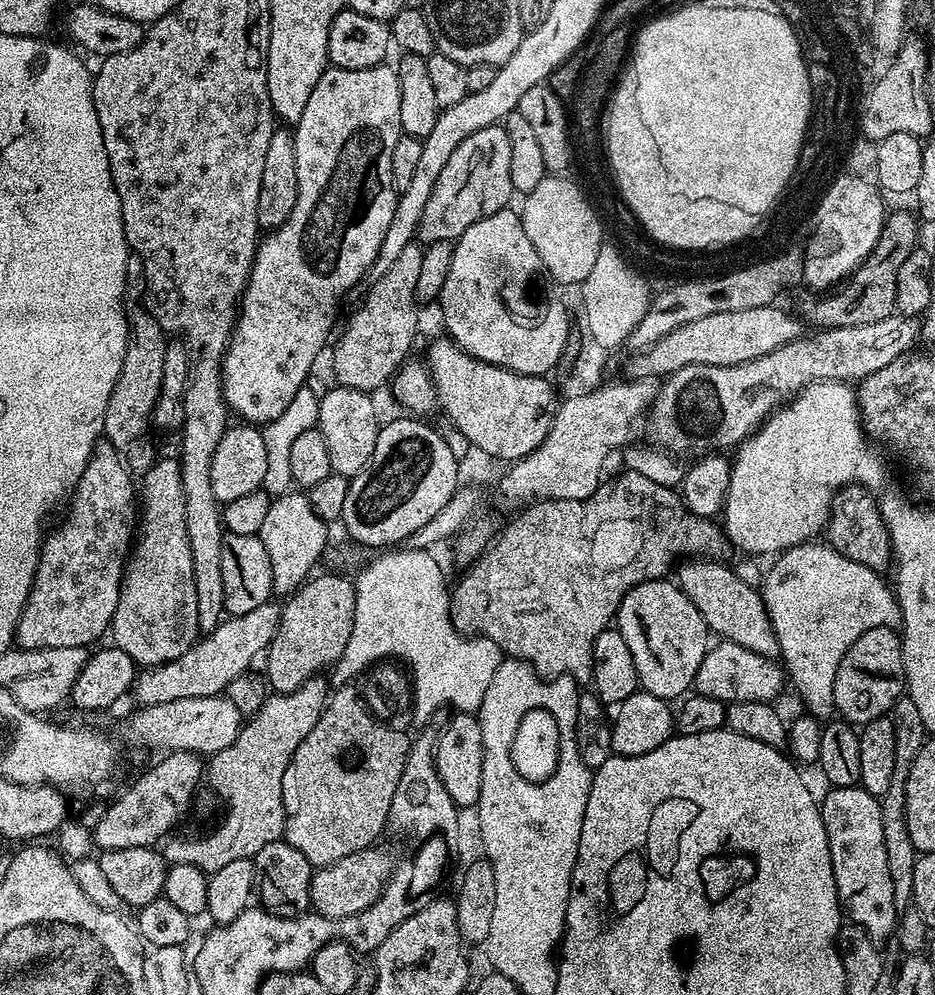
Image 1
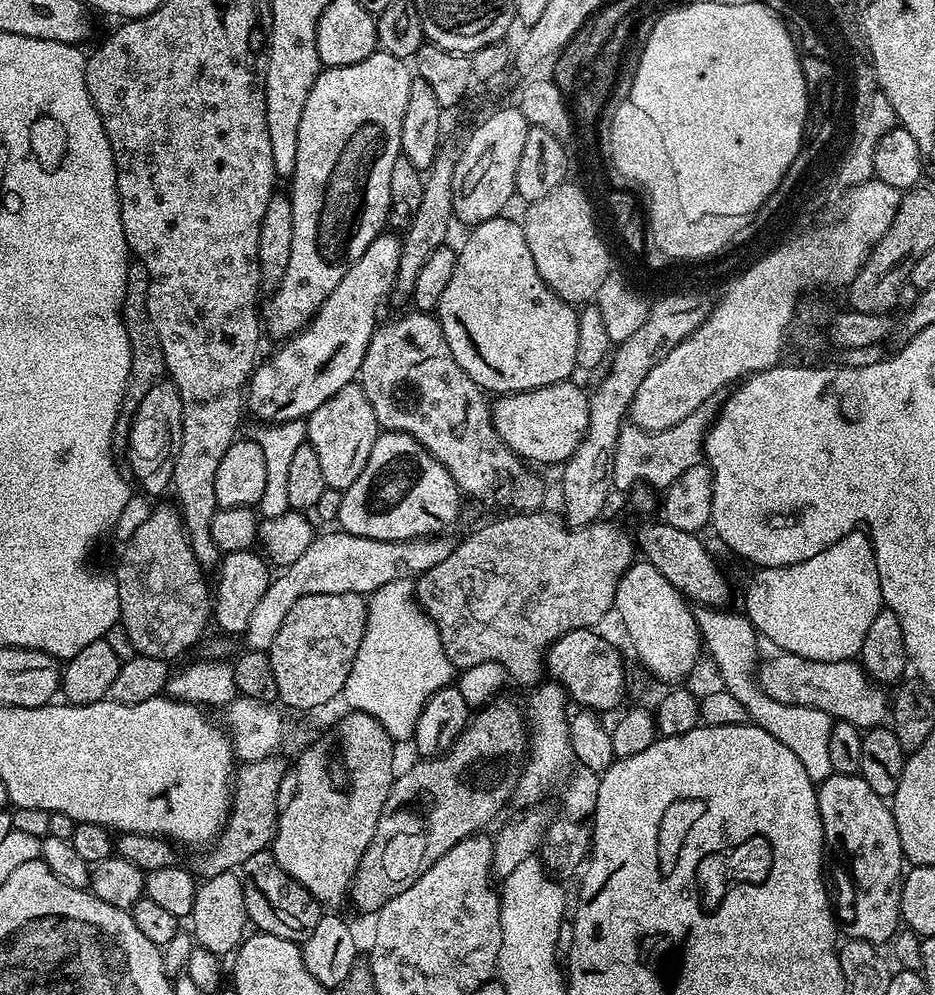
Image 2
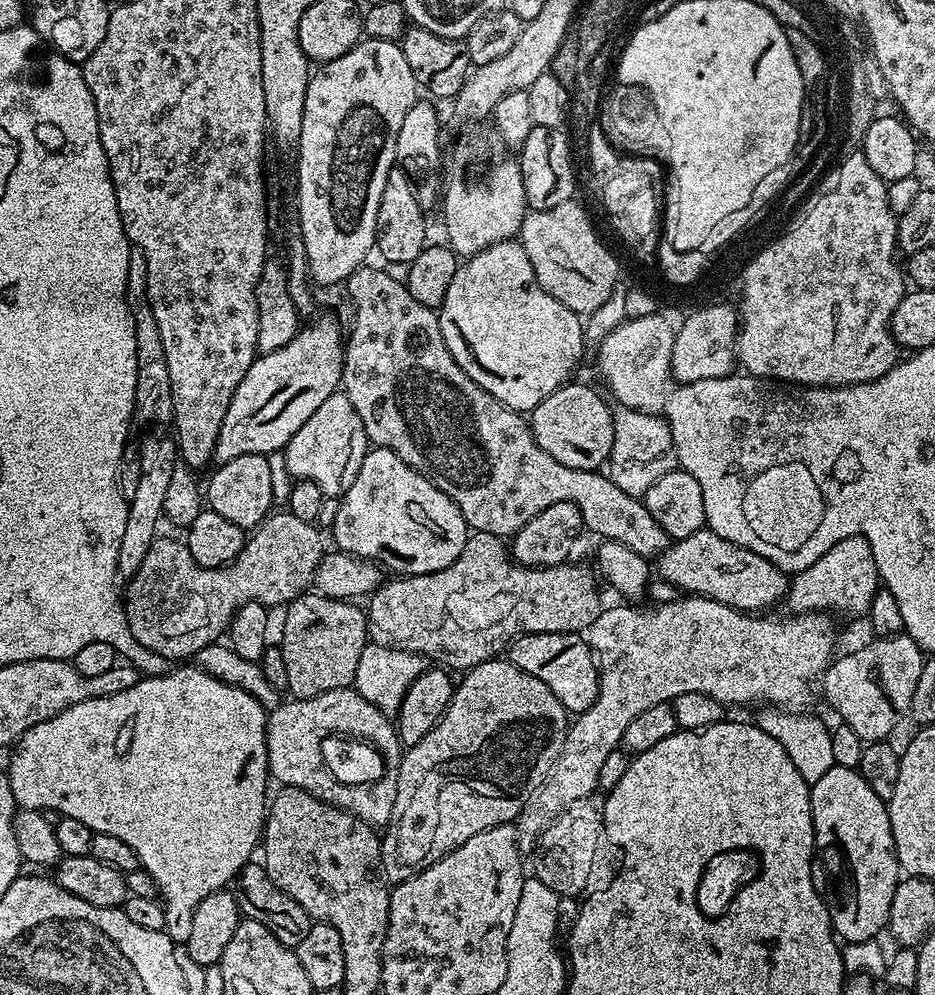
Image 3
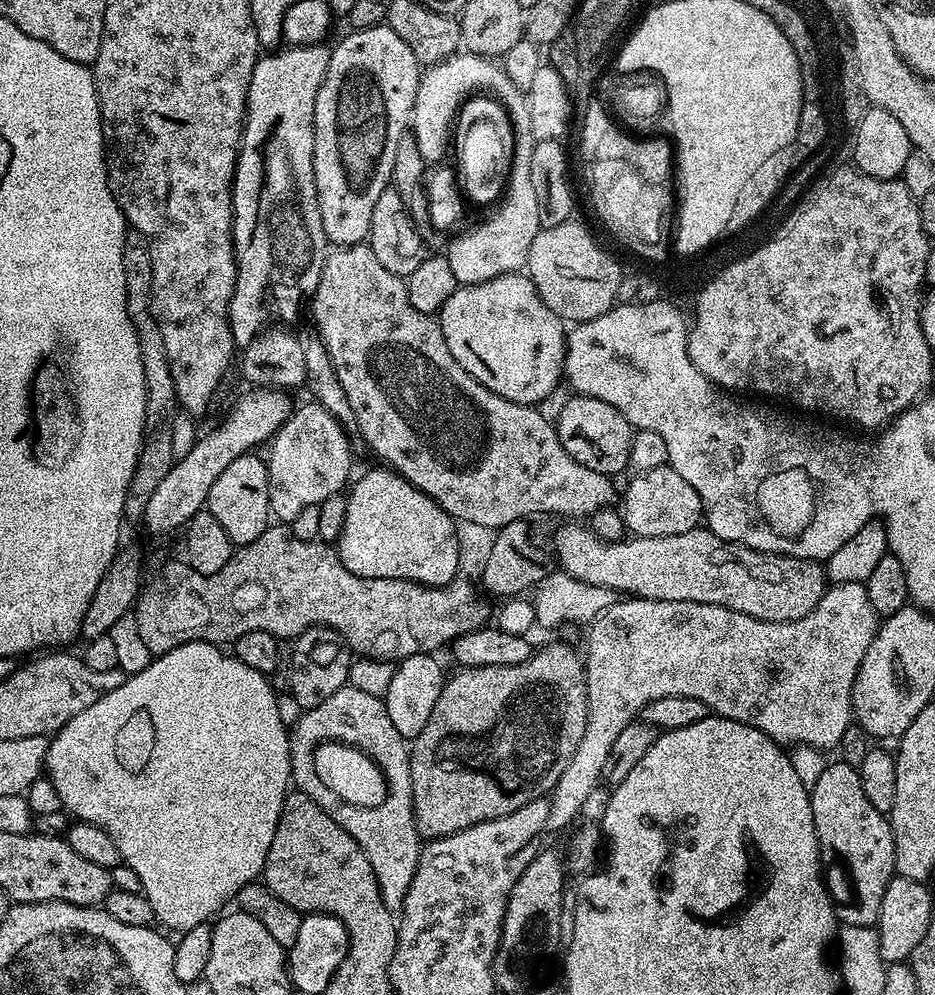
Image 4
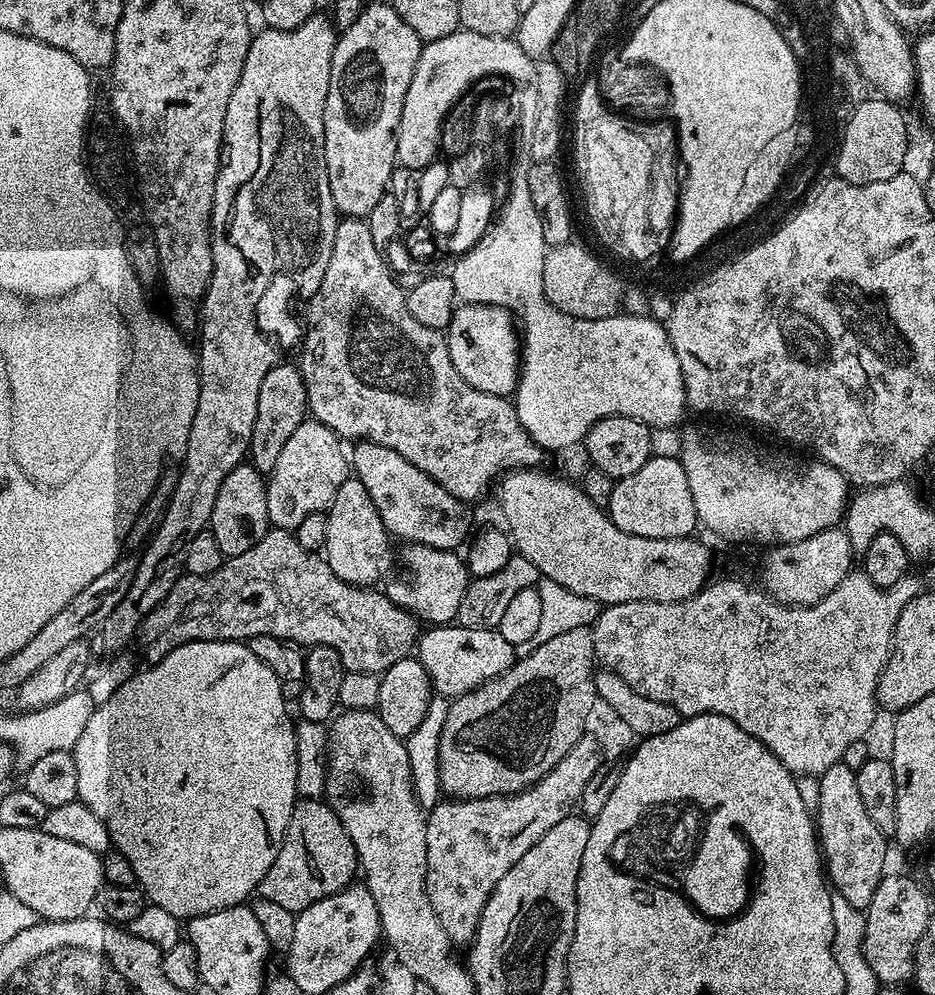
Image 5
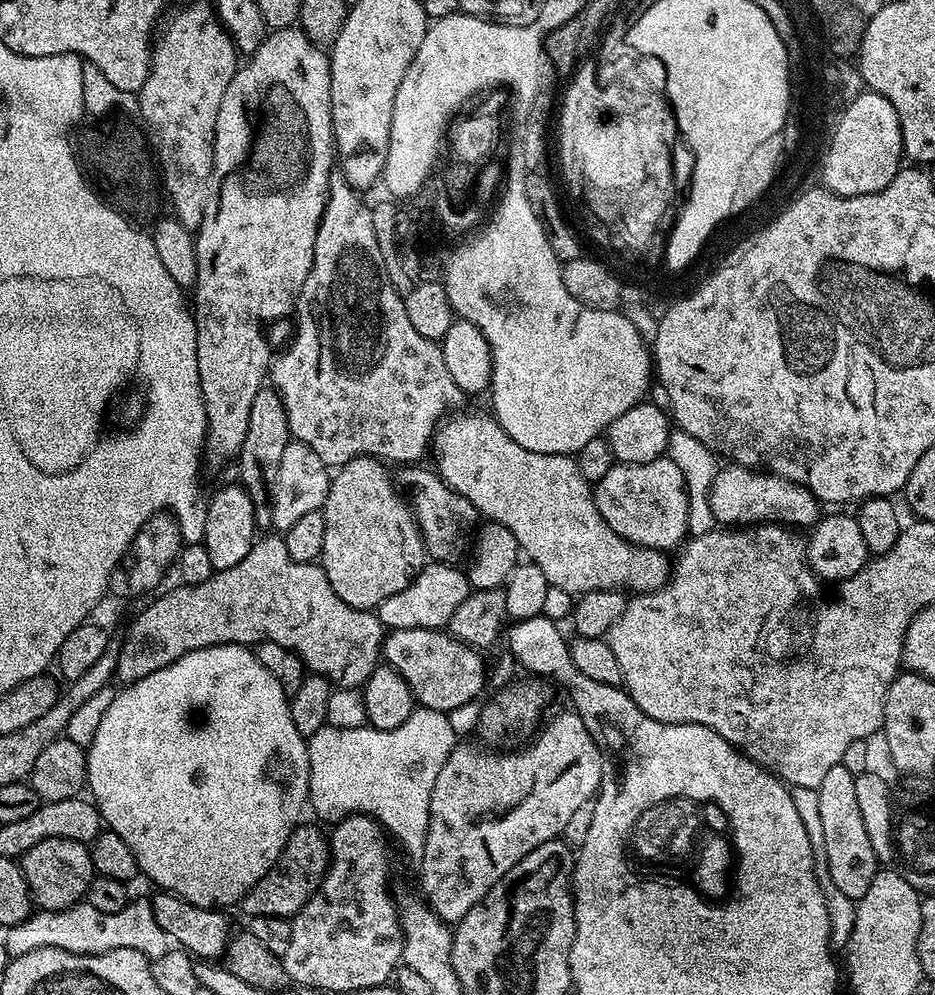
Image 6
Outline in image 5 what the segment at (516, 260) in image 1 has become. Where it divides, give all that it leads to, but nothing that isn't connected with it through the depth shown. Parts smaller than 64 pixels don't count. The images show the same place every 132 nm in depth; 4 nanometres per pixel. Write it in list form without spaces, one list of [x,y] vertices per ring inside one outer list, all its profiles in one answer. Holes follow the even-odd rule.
[[[461,303],[453,312],[446,329],[446,339],[454,370],[470,386],[486,394],[511,397],[520,378],[522,344],[514,317],[506,308],[493,304]]]

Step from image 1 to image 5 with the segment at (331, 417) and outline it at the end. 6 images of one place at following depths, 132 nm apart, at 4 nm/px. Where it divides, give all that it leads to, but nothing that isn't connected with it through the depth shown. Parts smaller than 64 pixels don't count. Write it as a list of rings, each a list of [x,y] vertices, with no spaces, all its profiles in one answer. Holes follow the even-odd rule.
[[[305,418],[298,430],[290,434],[286,446],[282,446],[278,453],[274,470],[266,476],[266,506],[271,527],[294,530],[298,522],[306,518],[306,514],[324,512],[327,509],[334,494],[338,494],[338,486],[342,486],[342,482],[350,476],[349,457],[343,446],[345,447],[341,437],[311,418]]]

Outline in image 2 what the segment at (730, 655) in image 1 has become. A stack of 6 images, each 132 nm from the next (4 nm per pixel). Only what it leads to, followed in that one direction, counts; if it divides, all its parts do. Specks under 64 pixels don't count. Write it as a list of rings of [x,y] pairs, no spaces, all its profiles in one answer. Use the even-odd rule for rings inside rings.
[[[789,652],[772,655],[776,656],[759,665],[758,681],[761,690],[774,701],[790,706],[814,707],[825,711],[833,721],[845,720],[861,730],[883,725],[889,719],[889,693],[884,693],[887,691],[856,660],[818,662]]]

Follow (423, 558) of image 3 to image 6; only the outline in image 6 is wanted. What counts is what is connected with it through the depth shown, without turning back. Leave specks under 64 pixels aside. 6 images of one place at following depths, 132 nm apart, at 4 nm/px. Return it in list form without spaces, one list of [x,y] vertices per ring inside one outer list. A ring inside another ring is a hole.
[[[435,562],[425,563],[413,584],[380,603],[378,609],[380,623],[388,630],[394,628],[443,629],[450,622],[450,618],[454,618],[454,610],[462,606],[469,591],[467,575],[459,567]]]

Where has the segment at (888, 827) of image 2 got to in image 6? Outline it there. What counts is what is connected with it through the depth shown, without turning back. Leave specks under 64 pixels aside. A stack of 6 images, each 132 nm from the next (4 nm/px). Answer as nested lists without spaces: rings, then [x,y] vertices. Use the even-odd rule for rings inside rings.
[[[839,764],[822,777],[822,786],[815,789],[819,799],[819,817],[822,818],[830,875],[834,877],[838,890],[842,890],[846,898],[854,901],[866,894],[878,870],[874,846],[870,846],[870,837],[866,835],[866,826],[862,823],[862,810],[858,807],[858,794],[854,791],[856,778],[854,774],[850,774],[850,770],[846,770],[846,766]]]

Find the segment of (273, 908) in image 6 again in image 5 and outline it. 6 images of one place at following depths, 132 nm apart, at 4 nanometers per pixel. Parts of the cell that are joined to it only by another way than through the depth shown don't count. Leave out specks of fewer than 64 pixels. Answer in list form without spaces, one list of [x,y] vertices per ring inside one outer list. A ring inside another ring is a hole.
[[[300,798],[290,814],[278,858],[274,858],[274,866],[266,870],[258,892],[263,899],[297,913],[306,906],[314,906],[314,902],[330,894],[338,894],[353,883],[357,876],[358,861],[354,842],[350,842],[331,803],[320,798]]]

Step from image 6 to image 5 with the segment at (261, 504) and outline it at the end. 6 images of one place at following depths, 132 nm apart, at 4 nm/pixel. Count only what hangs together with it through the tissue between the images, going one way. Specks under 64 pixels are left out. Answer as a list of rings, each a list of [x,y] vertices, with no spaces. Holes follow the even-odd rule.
[[[276,363],[266,374],[266,378],[262,378],[262,390],[258,390],[258,414],[254,417],[254,430],[250,434],[247,459],[259,472],[272,472],[282,446],[286,446],[290,434],[298,430],[298,426],[308,415],[306,386],[299,367],[295,363]]]

